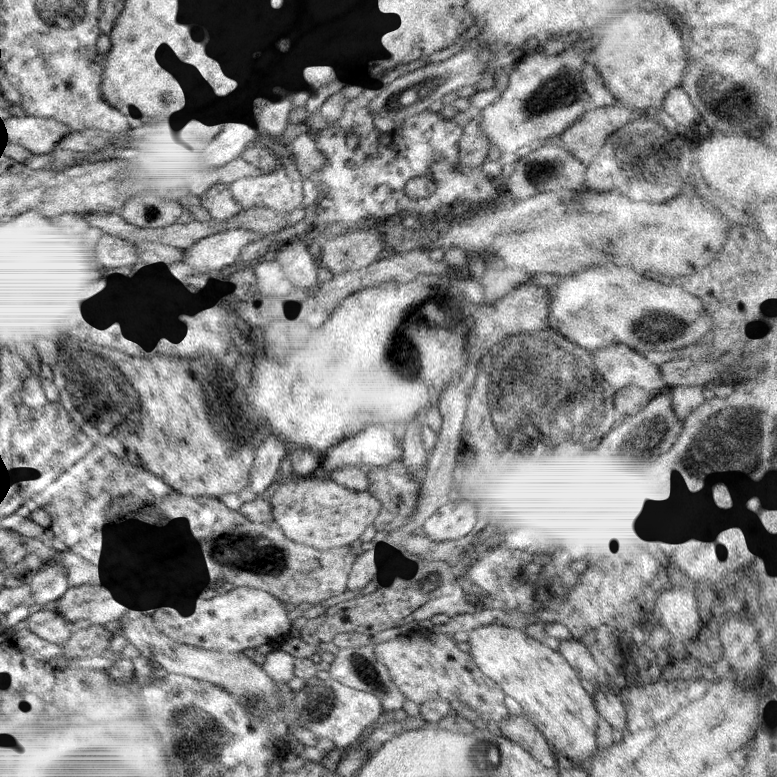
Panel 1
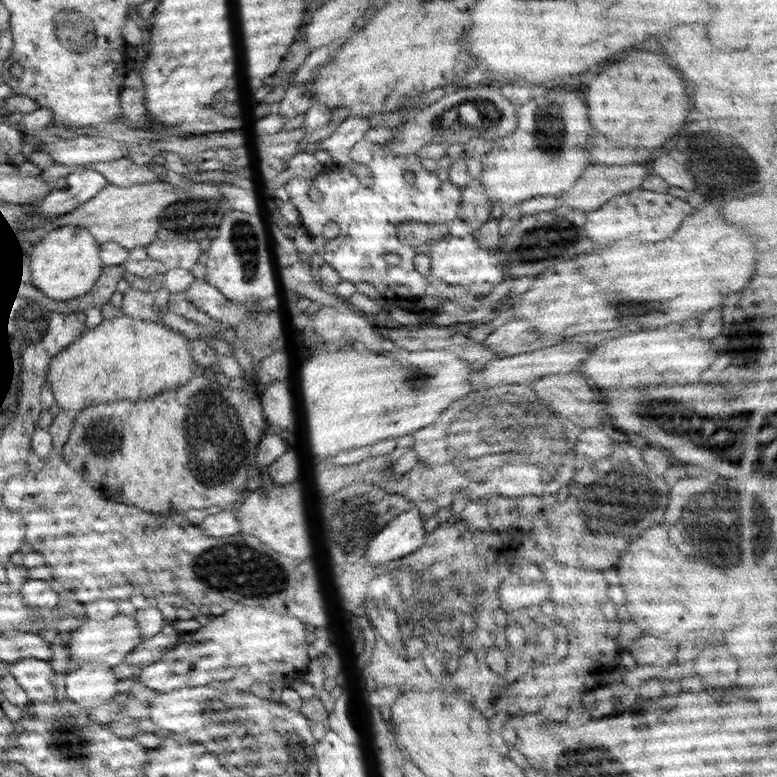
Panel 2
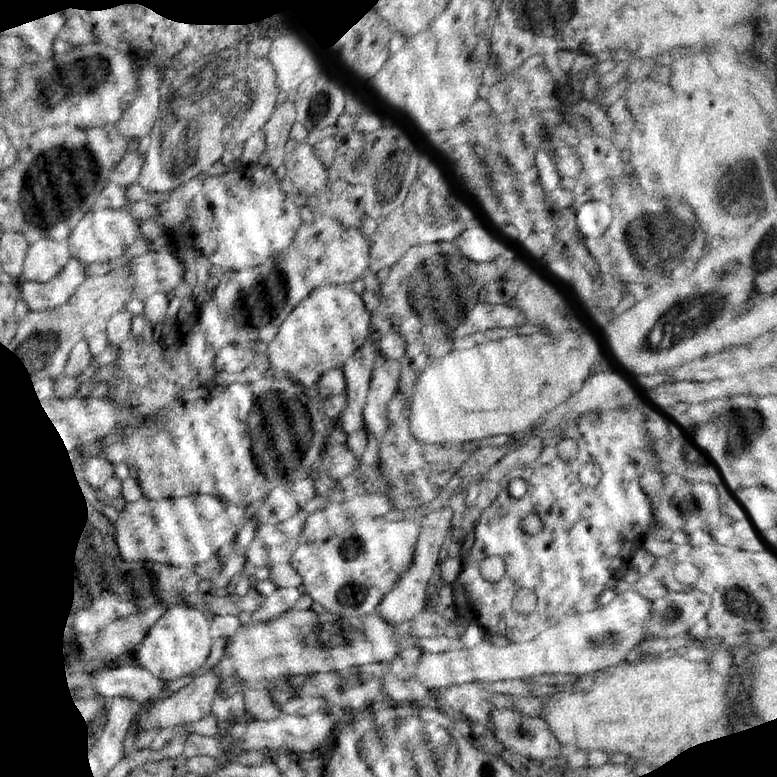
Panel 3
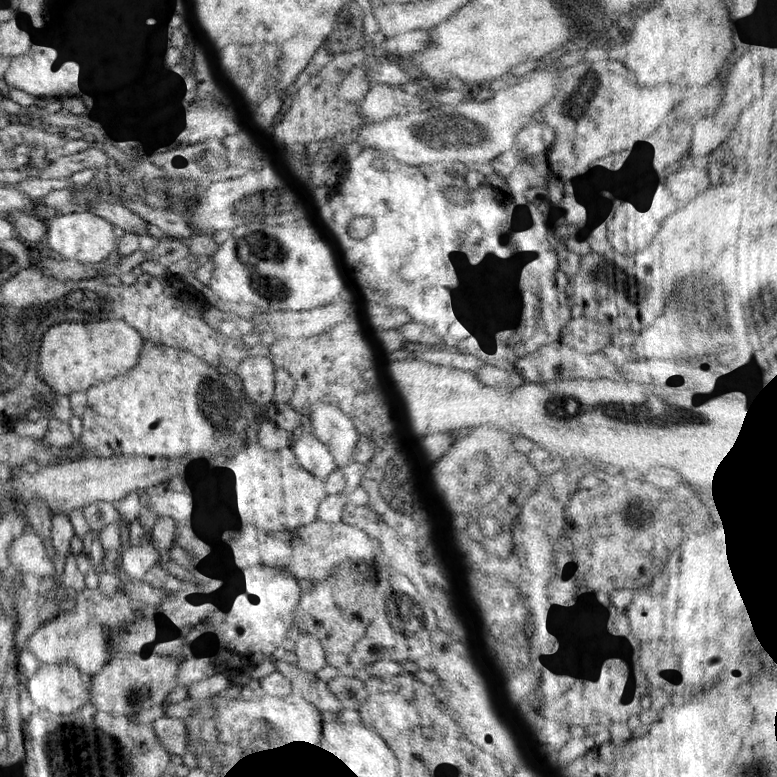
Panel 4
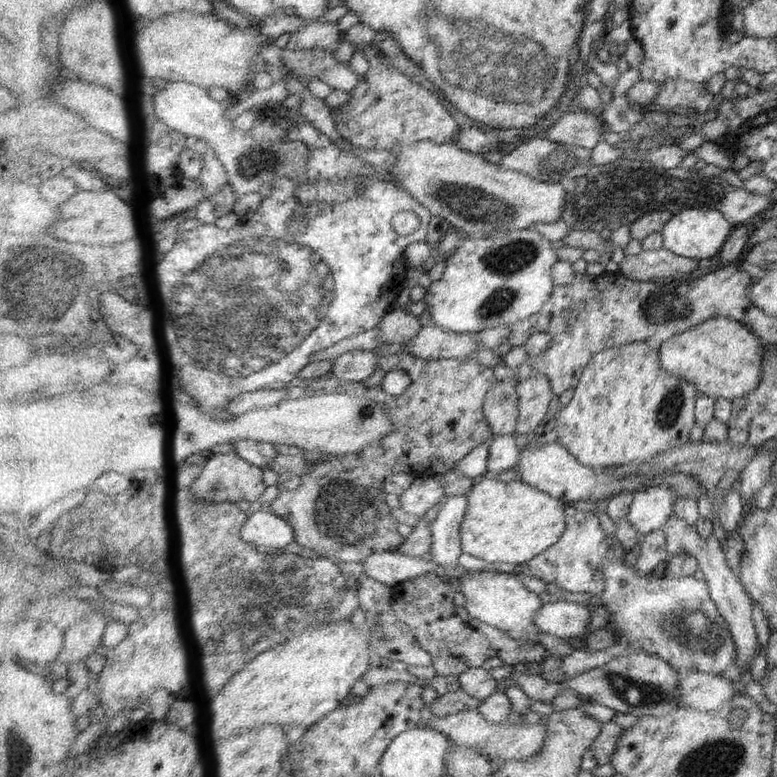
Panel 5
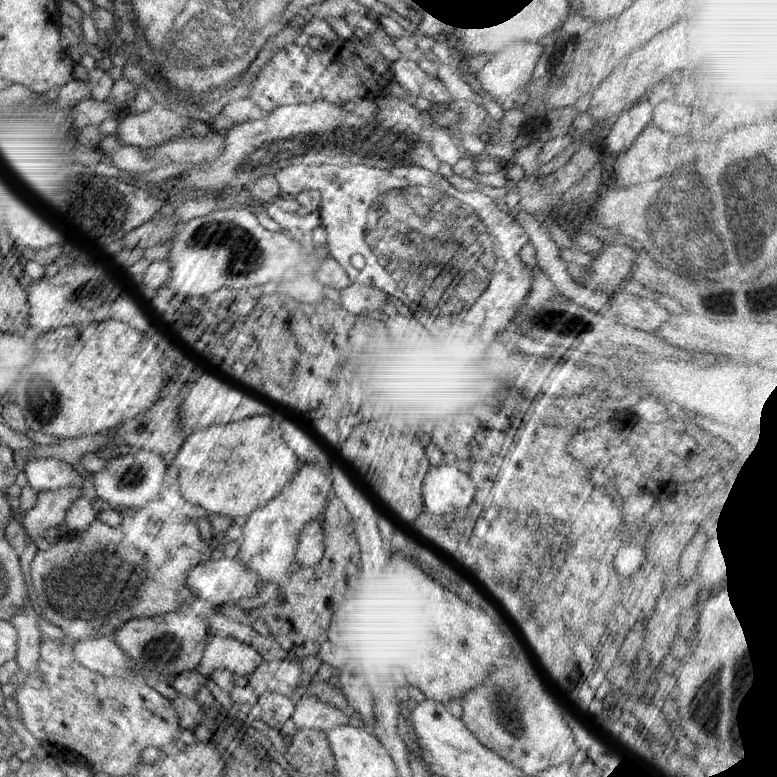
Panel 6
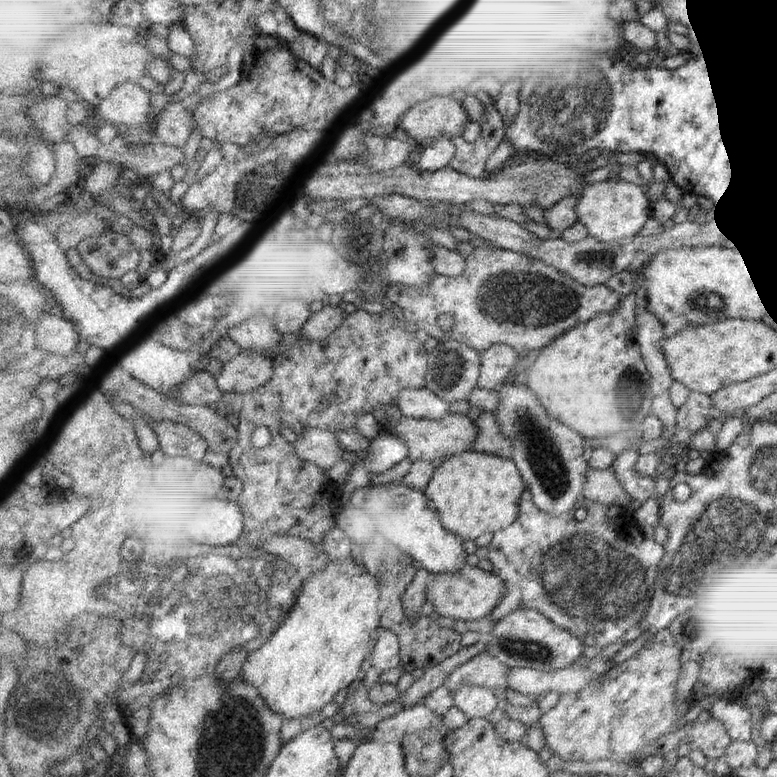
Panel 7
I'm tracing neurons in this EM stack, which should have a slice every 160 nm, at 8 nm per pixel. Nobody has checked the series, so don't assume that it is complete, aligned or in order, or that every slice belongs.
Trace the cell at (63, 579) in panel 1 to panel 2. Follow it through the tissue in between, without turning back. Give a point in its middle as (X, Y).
(40, 599)

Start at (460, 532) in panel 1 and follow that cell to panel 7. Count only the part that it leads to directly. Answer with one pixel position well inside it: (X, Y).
(218, 523)

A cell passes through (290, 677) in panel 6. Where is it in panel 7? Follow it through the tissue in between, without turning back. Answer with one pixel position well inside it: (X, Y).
(477, 702)

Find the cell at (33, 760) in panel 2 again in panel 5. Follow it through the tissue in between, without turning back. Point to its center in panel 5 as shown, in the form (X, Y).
(698, 764)

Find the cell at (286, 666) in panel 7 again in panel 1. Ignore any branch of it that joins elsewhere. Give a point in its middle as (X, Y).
(540, 681)

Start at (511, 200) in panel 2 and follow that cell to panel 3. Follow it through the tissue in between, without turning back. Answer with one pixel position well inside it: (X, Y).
(747, 587)

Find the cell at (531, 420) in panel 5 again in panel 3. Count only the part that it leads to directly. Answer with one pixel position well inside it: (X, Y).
(336, 462)

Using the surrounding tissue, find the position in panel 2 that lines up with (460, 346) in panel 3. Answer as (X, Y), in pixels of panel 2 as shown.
(357, 451)

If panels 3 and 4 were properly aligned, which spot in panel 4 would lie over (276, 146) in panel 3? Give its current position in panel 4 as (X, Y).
(289, 675)

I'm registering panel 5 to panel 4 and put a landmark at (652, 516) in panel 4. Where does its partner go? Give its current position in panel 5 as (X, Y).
(125, 519)

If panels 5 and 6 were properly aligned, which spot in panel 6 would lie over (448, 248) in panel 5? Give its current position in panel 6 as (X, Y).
(252, 209)

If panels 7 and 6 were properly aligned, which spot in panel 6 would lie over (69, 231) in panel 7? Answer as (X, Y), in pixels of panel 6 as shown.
(599, 144)

